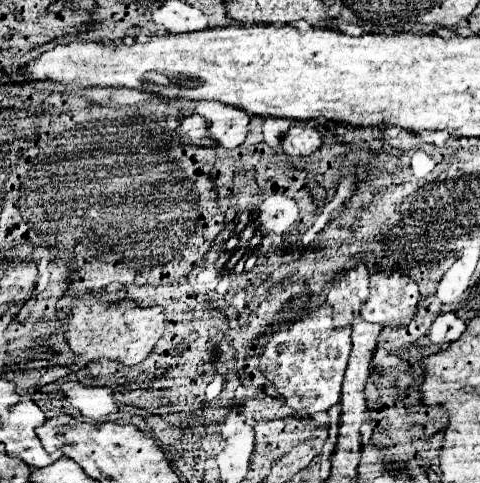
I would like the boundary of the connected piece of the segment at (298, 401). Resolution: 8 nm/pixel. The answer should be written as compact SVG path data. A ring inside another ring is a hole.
M323 302L319 308L305 312L295 322L285 320L285 326L271 334L263 348L263 360L259 360L261 374L275 386L279 396L285 400L287 406L293 410L307 410L309 416L317 412L327 412L333 404L341 398L341 382L347 368L347 360L351 354L351 324L337 328L333 322L333 310L329 302Z

